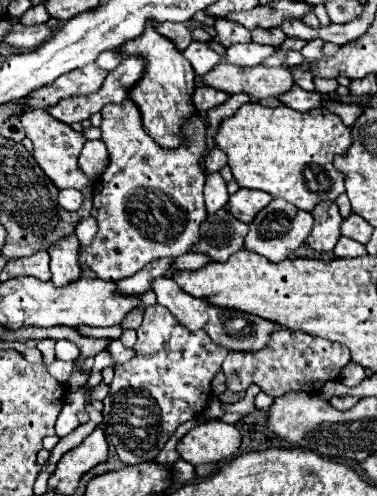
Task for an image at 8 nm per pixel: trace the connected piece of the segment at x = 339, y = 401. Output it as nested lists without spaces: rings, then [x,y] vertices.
[[[344,395],[344,397],[332,397],[332,399],[330,399],[330,405],[334,405],[334,407],[340,409],[340,411],[346,411],[346,409],[352,409],[358,401],[360,401],[358,397],[348,397],[348,395]]]

